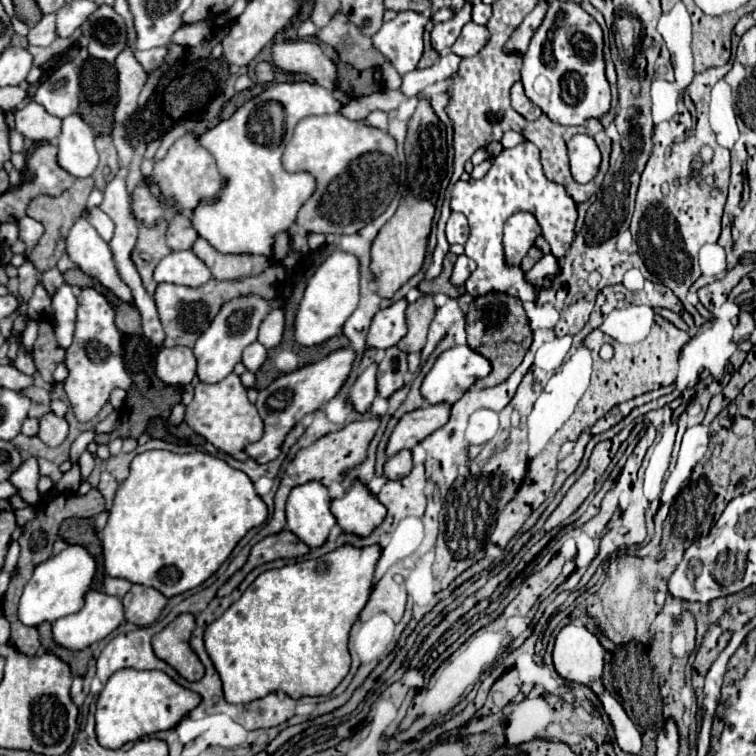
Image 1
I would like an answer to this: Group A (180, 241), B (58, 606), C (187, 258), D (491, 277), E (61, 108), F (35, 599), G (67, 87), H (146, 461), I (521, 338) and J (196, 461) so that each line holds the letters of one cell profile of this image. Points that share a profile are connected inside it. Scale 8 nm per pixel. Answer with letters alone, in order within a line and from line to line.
A
B F
C
D
E G
H J
I

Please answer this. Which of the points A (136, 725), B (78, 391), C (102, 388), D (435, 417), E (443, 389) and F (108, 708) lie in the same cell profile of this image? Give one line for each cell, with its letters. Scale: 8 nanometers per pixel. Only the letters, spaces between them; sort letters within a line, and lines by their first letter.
A F
B C
D
E

